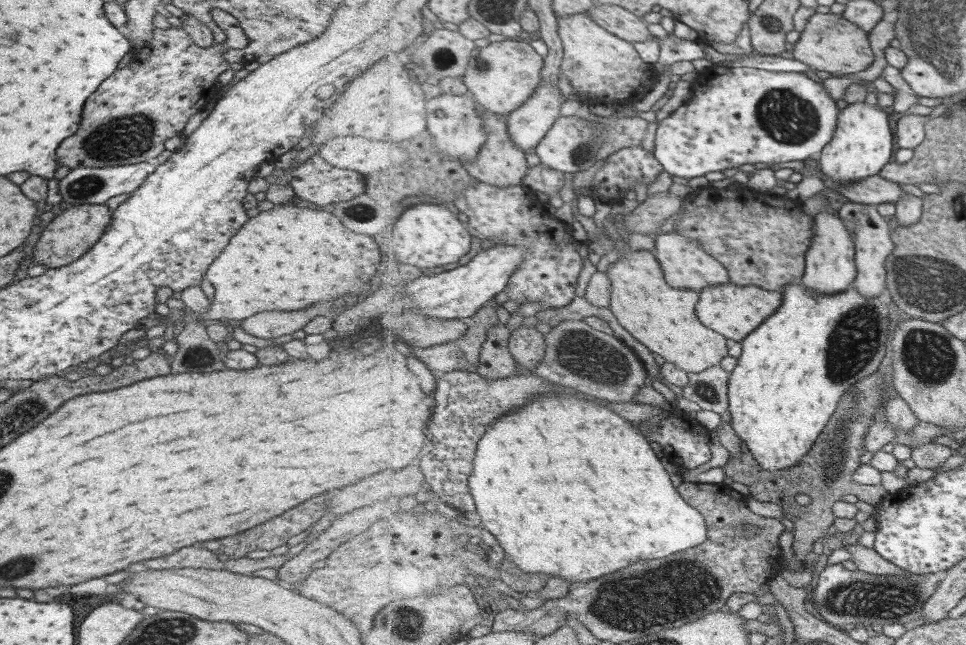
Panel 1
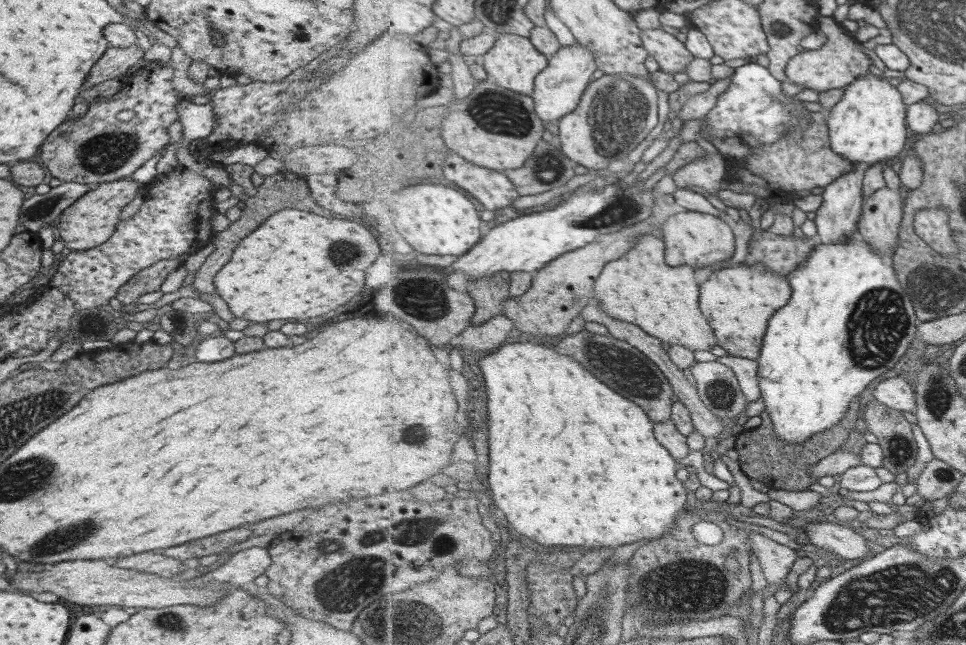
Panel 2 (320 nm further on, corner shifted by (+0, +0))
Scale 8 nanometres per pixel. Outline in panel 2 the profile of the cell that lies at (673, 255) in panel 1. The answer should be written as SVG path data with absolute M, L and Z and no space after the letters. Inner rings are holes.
M687 210L670 211L662 227L668 265L689 264L695 266L695 270L705 269L731 260L735 252L735 234L731 230L732 225L720 216Z

